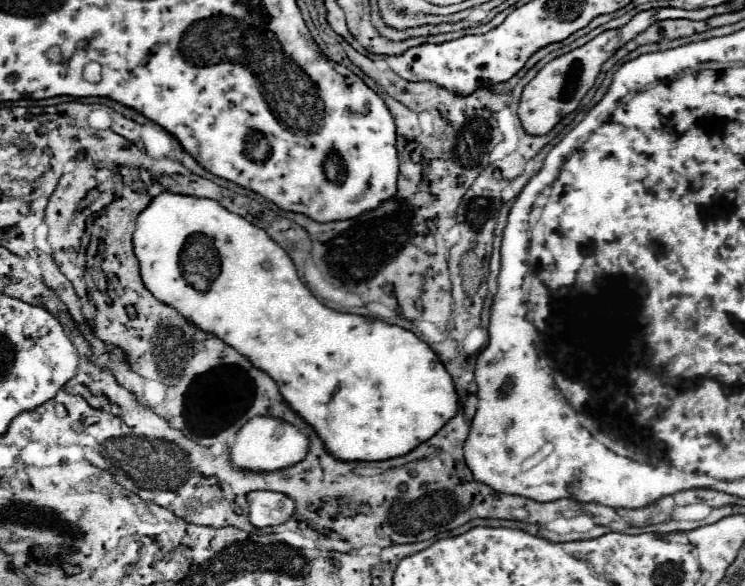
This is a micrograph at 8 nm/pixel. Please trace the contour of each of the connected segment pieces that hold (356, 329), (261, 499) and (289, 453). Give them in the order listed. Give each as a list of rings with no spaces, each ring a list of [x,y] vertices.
[[[163,193],[159,197],[155,197],[149,203],[149,207],[145,211],[141,211],[141,215],[137,217],[137,227],[133,233],[133,253],[141,267],[141,279],[143,279],[145,287],[151,291],[151,295],[155,299],[159,299],[161,303],[173,307],[179,315],[185,315],[185,319],[189,319],[201,331],[217,335],[229,347],[233,347],[235,351],[245,355],[255,369],[265,371],[277,383],[279,393],[285,399],[285,403],[289,407],[293,407],[293,411],[297,411],[297,415],[315,429],[315,433],[323,441],[325,449],[335,459],[339,459],[339,461],[385,461],[385,459],[393,459],[393,457],[403,457],[409,451],[413,451],[415,447],[419,447],[421,443],[425,443],[427,439],[431,439],[447,421],[451,421],[455,417],[457,393],[455,393],[453,381],[451,381],[449,373],[445,371],[443,363],[437,359],[437,355],[433,353],[433,349],[427,343],[423,343],[417,335],[413,335],[407,329],[387,325],[379,319],[337,313],[337,311],[321,305],[309,293],[309,289],[301,283],[289,255],[275,241],[271,241],[267,233],[263,229],[247,223],[243,217],[229,213],[217,201],[187,197],[187,195],[173,195],[173,193]]]
[[[253,491],[247,495],[247,501],[251,507],[249,523],[257,529],[285,523],[295,509],[295,503],[287,495],[273,491]]]
[[[255,417],[237,431],[235,443],[229,447],[229,457],[231,465],[237,469],[253,473],[269,473],[299,463],[307,455],[307,445],[309,445],[307,435],[303,435],[293,425],[273,417]]]

